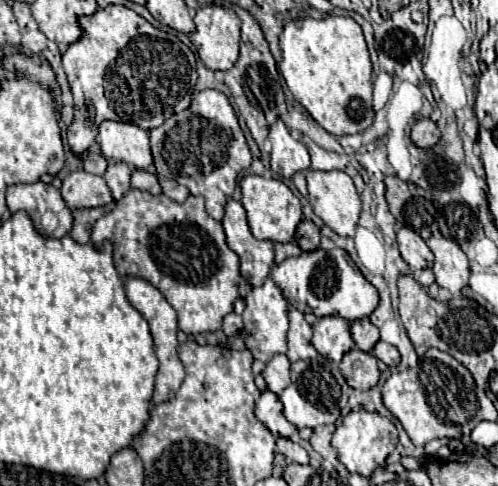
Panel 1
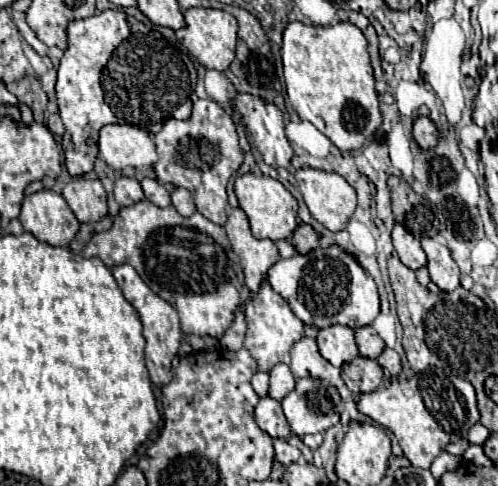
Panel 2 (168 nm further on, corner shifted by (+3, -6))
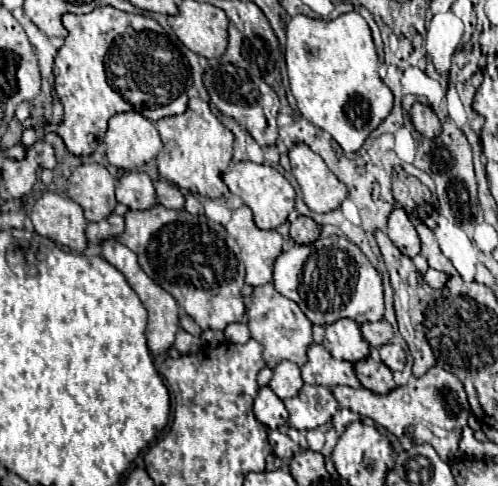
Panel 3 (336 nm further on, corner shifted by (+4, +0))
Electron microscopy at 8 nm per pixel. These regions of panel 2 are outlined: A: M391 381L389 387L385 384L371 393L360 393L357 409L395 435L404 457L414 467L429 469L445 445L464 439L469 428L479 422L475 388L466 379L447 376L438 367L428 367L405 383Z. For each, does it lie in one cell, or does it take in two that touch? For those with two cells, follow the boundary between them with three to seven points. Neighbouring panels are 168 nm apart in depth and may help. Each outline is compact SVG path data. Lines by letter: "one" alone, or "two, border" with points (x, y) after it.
A: one

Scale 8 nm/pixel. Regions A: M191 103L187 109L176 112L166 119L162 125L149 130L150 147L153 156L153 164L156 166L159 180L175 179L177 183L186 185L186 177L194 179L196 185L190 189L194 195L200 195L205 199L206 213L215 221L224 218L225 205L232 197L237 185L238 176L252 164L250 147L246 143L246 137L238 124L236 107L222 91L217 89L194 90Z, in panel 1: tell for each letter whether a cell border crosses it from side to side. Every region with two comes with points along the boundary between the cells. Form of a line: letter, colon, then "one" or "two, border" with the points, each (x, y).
A: one

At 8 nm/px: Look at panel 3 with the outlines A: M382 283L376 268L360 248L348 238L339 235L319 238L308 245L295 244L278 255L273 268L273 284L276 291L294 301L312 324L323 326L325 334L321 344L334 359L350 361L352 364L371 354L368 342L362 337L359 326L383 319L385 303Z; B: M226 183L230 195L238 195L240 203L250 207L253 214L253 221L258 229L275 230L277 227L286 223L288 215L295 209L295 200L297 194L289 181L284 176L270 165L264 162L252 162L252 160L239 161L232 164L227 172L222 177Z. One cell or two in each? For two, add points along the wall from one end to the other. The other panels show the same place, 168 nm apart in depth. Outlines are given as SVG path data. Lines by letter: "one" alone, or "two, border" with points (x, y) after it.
A: two, border (359, 325), (353, 319), (345, 317), (338, 318), (323, 326)
B: one

